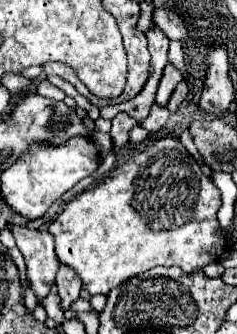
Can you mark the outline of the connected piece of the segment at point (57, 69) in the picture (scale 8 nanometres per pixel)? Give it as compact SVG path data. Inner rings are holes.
M46 63L46 65L44 65L44 69L46 69L46 75L58 75L58 77L62 77L64 81L72 83L72 85L78 89L78 93L82 93L86 99L94 97L94 95L86 89L86 85L76 77L74 69L70 69L68 65L64 65L64 63Z

